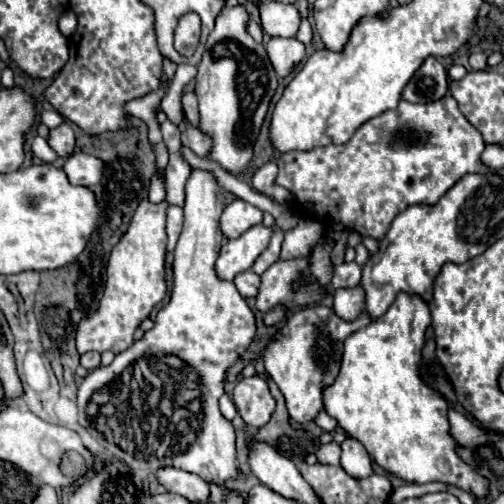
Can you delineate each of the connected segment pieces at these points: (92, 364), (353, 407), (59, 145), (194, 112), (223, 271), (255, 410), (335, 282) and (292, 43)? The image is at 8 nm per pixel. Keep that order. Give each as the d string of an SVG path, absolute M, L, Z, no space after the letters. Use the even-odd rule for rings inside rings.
M90 351L90 353L84 353L84 355L80 357L80 365L82 365L84 369L92 371L92 369L96 369L96 367L100 365L100 355L98 355L96 351Z
M398 293L396 301L378 321L372 321L370 325L346 337L340 373L332 385L322 389L324 411L338 421L346 435L358 439L378 465L382 465L396 477L412 483L430 483L430 481L452 483L480 499L486 497L488 493L488 481L480 477L474 471L474 467L470 467L456 455L456 441L450 435L450 425L446 417L448 405L438 393L432 393L432 389L428 389L420 381L420 375L416 373L428 325L430 325L428 305L416 295L408 297L408 293Z
M64 123L56 129L52 129L48 143L60 157L72 155L72 151L74 151L74 131L72 131L72 127Z
M184 93L182 107L184 107L184 115L188 117L188 121L198 125L198 99L194 93Z
M254 225L240 237L228 239L222 245L220 257L216 261L218 277L232 281L234 275L238 275L240 271L248 271L254 265L256 257L268 247L272 233L274 233L274 227Z
M258 375L244 377L236 383L232 401L238 413L242 415L242 419L254 427L264 427L270 421L276 407L276 401L270 395L268 383Z
M355 261L344 262L334 266L334 279L332 279L332 289L344 289L344 287L356 287L360 284L362 267Z
M272 37L266 45L266 51L278 77L290 75L294 65L298 65L306 55L306 47L296 37L290 37L290 39Z

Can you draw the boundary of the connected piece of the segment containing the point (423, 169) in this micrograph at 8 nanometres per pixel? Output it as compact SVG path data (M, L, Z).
M442 97L440 101L426 103L426 105L408 103L408 101L400 99L400 105L398 105L396 109L384 111L382 115L378 115L378 117L366 121L366 123L354 133L354 137L352 137L348 143L342 143L342 145L326 145L326 147L316 147L316 149L312 149L312 151L292 151L292 153L280 155L280 157L278 157L278 167L280 167L280 171L278 171L278 185L290 189L290 191L296 195L296 201L298 201L300 205L310 203L312 209L314 209L314 211L312 211L312 213L314 213L312 217L330 217L330 219L334 219L334 213L336 213L336 217L338 217L338 219L334 219L336 223L344 223L348 229L360 233L362 237L368 235L368 237L374 237L374 239L382 241L382 239L386 237L386 233L388 233L388 227L390 227L392 219L394 219L398 213L402 213L406 207L410 207L410 205L434 205L462 175L466 175L466 173L488 173L490 169L480 163L480 153L484 151L484 147L486 147L486 145L480 143L480 131L478 131L476 127L472 127L470 121L460 113L460 109L456 107L456 101L454 101L452 97Z

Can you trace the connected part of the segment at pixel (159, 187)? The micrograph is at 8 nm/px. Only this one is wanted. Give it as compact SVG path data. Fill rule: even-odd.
M156 173L154 179L152 179L152 185L150 185L150 197L148 197L148 199L150 199L152 203L162 203L164 197L166 197L166 187L164 187L162 177Z

